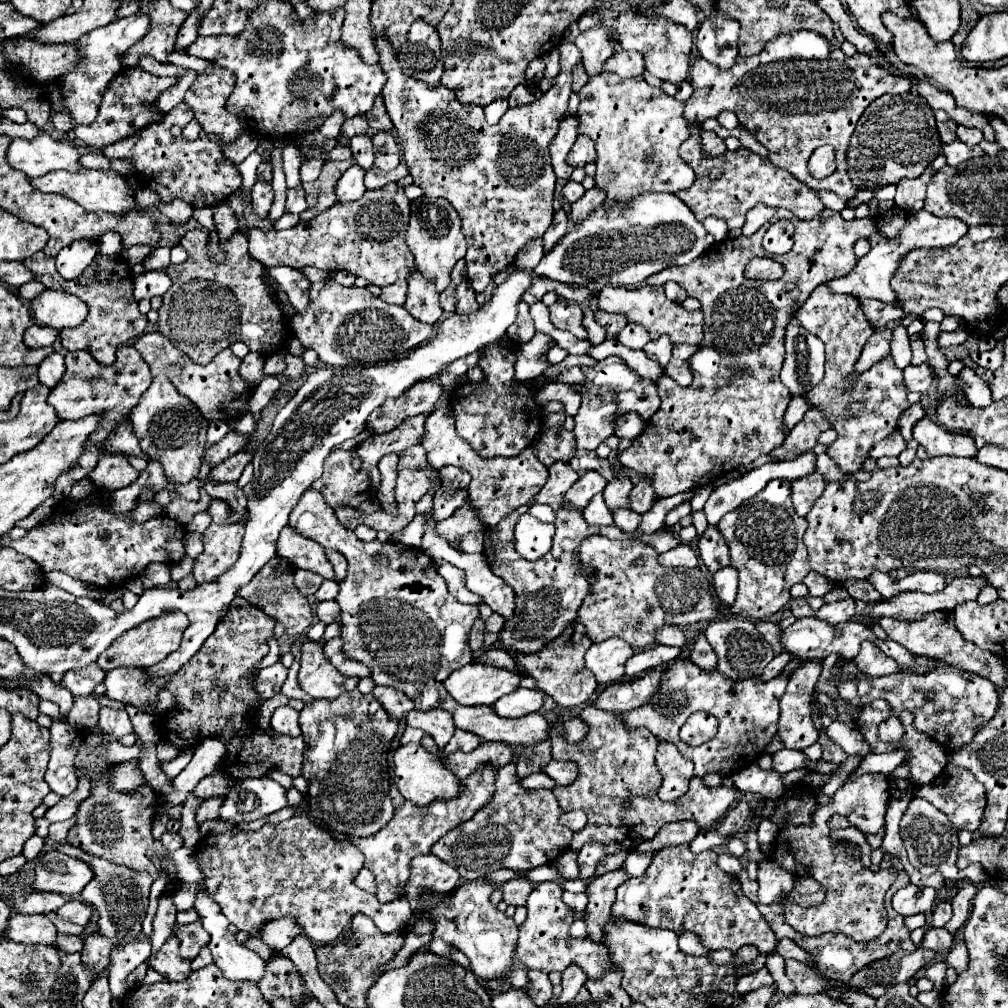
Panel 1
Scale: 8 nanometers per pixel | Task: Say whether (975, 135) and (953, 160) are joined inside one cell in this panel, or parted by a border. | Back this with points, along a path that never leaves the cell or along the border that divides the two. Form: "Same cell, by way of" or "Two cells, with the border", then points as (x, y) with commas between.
Two cells, with the border (957, 139), (960, 139), (962, 142), (964, 142), (964, 144), (967, 144), (971, 147), (979, 145)

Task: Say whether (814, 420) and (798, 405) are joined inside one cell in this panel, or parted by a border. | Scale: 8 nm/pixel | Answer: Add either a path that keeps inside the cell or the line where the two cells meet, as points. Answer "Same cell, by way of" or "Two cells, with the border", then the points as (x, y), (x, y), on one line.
Two cells, with the border (785, 433), (791, 432), (791, 429), (795, 428), (796, 424), (799, 424), (800, 420), (804, 419), (806, 412), (811, 407)

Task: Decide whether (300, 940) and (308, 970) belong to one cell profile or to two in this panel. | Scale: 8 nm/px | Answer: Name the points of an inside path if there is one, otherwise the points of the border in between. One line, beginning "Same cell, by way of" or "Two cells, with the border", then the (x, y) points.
Same cell, by way of (304, 955)

